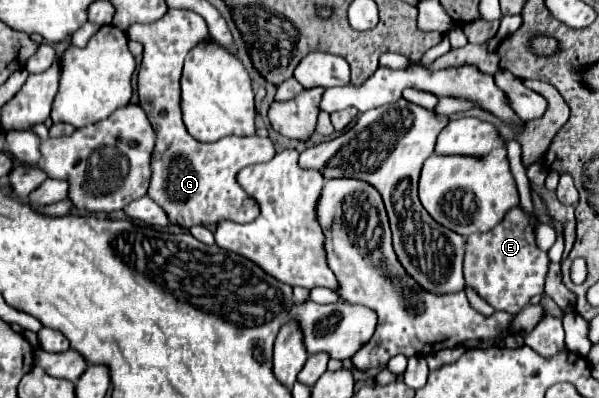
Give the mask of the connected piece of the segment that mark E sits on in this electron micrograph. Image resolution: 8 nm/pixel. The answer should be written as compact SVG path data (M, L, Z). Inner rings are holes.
M519 206L507 212L493 232L471 234L467 238L465 280L495 310L521 312L533 296L543 294L547 270L549 258L535 244L535 218L527 216Z

